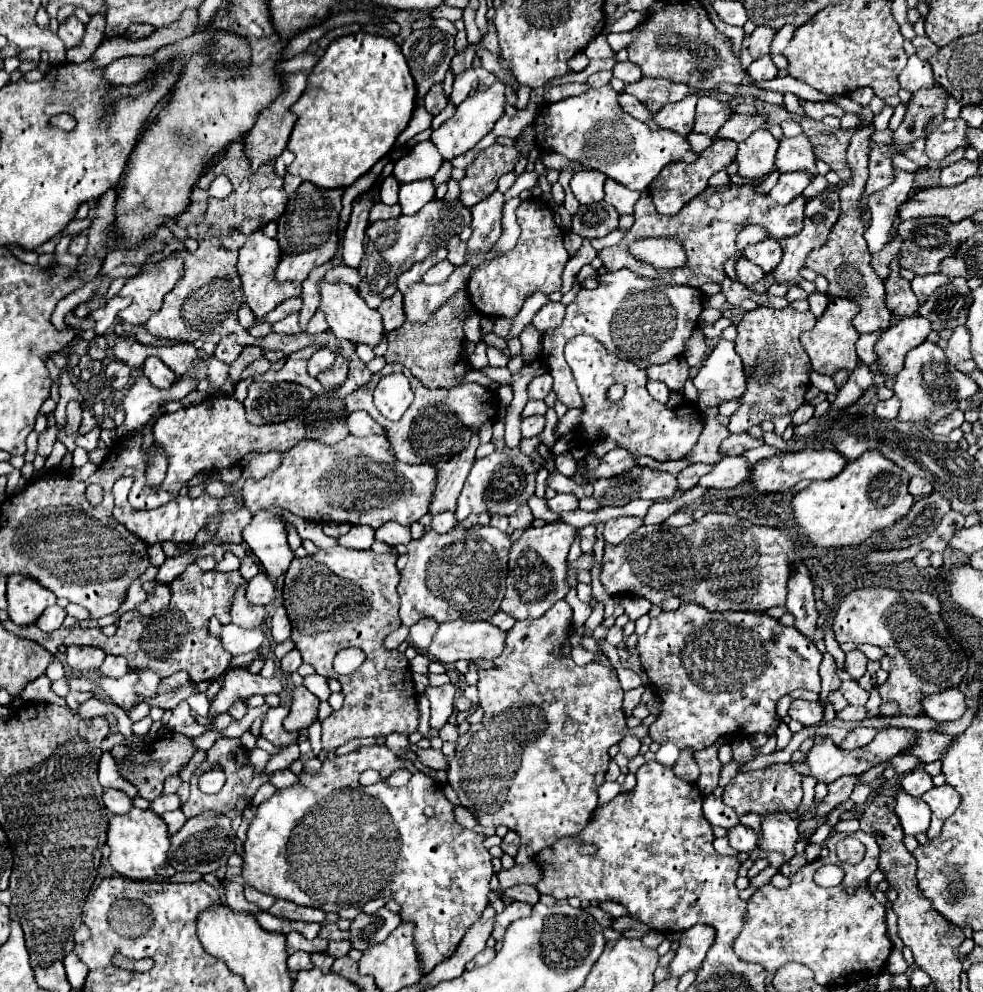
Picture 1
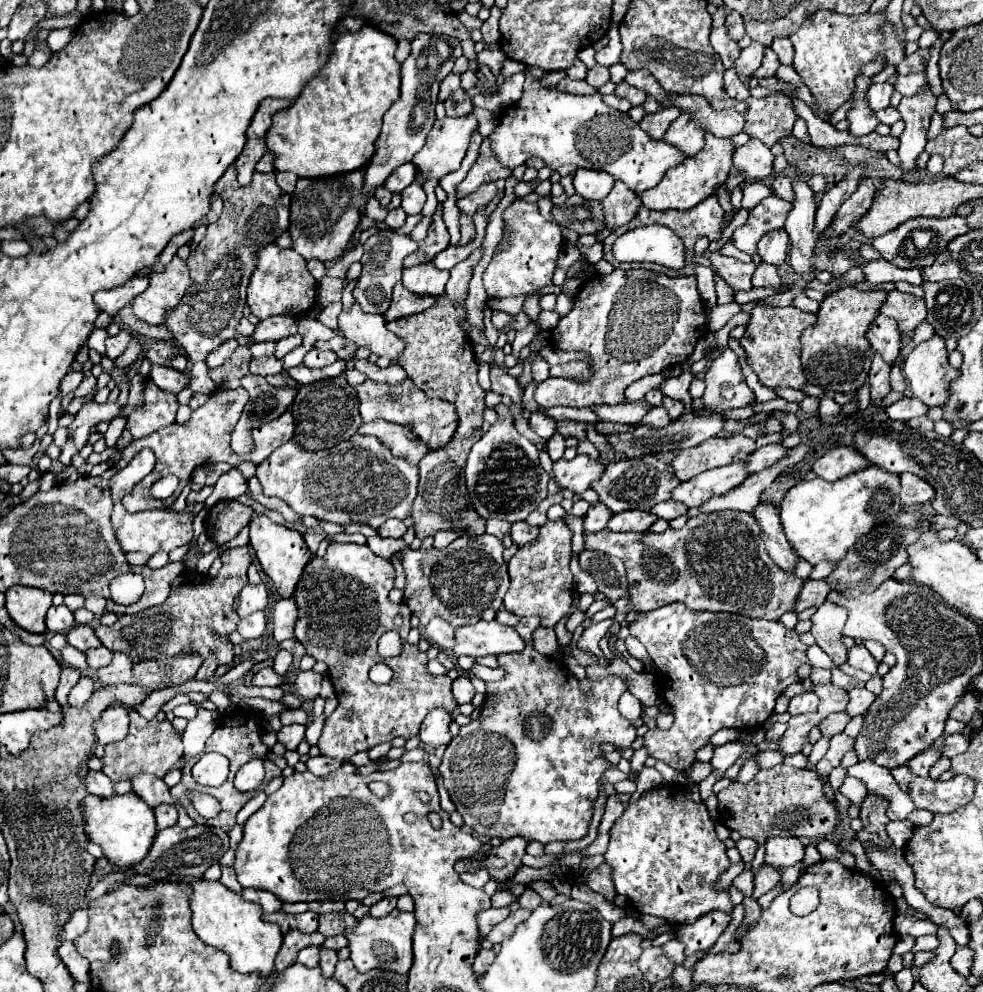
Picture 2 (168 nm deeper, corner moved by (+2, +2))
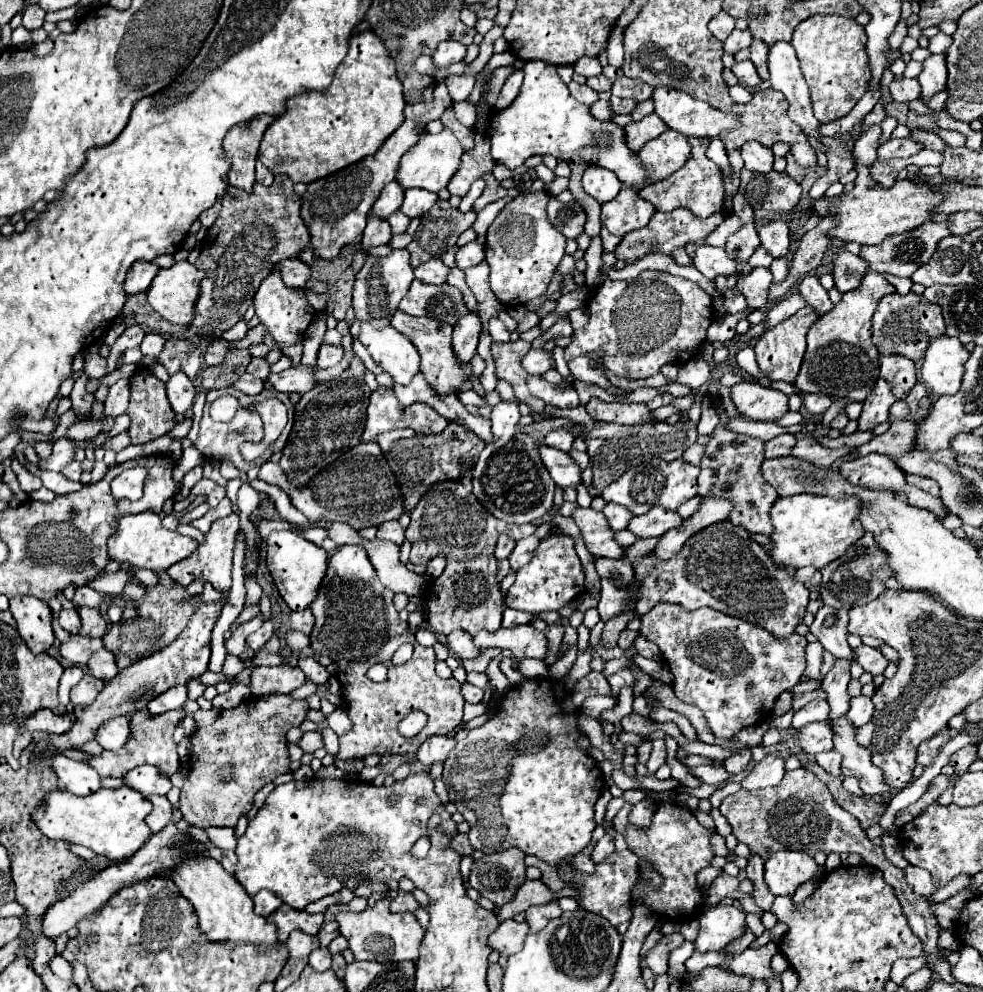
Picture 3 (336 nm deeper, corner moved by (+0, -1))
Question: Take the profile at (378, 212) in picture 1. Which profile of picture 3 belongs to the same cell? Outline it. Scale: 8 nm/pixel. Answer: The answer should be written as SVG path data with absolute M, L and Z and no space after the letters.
M395 211L395 215L391 215L387 221L391 223L393 235L397 235L397 233L405 233L405 231L407 231L407 227L409 227L409 221L411 221L411 219L409 219L407 215L403 215L401 211Z

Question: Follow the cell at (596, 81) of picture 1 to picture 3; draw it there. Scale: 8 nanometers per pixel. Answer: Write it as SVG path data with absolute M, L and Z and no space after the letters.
M597 75L597 77L589 77L587 85L593 87L595 91L611 91L611 79L607 79L605 75Z

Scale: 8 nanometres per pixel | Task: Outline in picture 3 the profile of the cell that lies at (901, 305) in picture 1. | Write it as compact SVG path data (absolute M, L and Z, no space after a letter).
M907 293L907 295L885 295L875 313L873 313L873 343L881 353L899 353L907 355L911 361L917 361L923 357L923 351L927 349L929 339L943 335L943 315L941 307L929 303L923 295Z

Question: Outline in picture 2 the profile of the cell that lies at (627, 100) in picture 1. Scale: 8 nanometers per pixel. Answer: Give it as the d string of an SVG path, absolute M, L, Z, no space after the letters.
M611 94L611 96L603 96L603 102L605 102L607 106L611 106L611 108L615 108L615 110L621 110L621 112L627 112L627 110L631 108L631 104L629 104L627 100L623 100L623 98L615 96L615 94Z

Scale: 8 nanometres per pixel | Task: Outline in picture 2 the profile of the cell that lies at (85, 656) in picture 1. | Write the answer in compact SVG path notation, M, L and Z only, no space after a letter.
M75 624L75 628L67 634L67 642L73 644L75 648L79 648L81 652L101 644L99 638L95 636L95 630L91 626L87 626L87 624Z

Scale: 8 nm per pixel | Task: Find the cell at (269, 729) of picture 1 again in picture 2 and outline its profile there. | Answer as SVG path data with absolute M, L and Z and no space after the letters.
M291 724L291 726L283 726L277 734L279 742L285 744L287 750L297 750L297 746L305 740L305 726L301 724Z

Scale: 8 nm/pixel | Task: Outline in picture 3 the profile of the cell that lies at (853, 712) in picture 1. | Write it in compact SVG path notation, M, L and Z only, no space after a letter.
M831 721L809 723L807 727L795 731L795 741L809 755L829 751L833 749L833 737L835 737L835 729L831 725L833 725Z

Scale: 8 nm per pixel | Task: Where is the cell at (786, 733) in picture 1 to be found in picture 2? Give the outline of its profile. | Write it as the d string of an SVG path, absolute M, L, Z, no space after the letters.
M749 758L749 760L747 760L747 764L741 768L739 776L737 776L733 782L749 782L749 780L755 776L755 772L757 772L757 770L759 770L759 768L757 768L755 760L753 760L753 758Z

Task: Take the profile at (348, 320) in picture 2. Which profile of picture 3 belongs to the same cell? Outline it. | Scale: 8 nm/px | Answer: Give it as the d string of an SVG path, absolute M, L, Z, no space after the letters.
M361 323L357 339L365 345L373 361L393 377L393 381L407 385L419 371L419 353L413 343L391 325L375 329L371 323Z

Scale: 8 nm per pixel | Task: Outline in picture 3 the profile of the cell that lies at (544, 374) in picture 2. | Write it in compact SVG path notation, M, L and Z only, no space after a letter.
M531 349L523 357L523 369L529 375L543 375L545 371L551 369L551 353L547 353L543 349Z

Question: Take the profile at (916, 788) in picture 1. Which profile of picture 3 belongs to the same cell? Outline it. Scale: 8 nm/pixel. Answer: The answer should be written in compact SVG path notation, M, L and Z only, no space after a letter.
M945 727L943 731L939 731L939 735L935 735L935 739L927 739L927 743L919 745L917 751L917 763L923 767L929 767L933 763L933 759L939 755L941 747L949 741L949 729Z

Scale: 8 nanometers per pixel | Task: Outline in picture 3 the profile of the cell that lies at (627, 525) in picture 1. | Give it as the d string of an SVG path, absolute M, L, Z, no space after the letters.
M655 507L645 515L631 517L627 529L635 533L637 537L659 537L667 533L669 529L677 527L681 523L681 517L675 511L667 511L663 507Z

